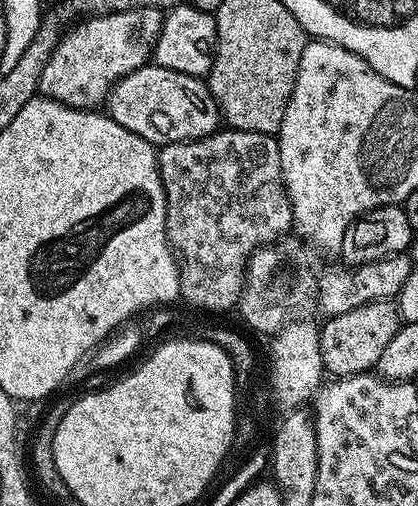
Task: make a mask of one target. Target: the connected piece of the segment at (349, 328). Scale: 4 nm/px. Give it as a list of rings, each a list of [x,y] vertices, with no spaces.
[[[389,300],[368,302],[359,308],[351,308],[351,312],[326,317],[324,321],[319,326],[319,352],[325,365],[325,374],[339,378],[372,371],[383,348],[387,348],[391,336],[395,336],[398,326],[402,325],[396,305]]]

